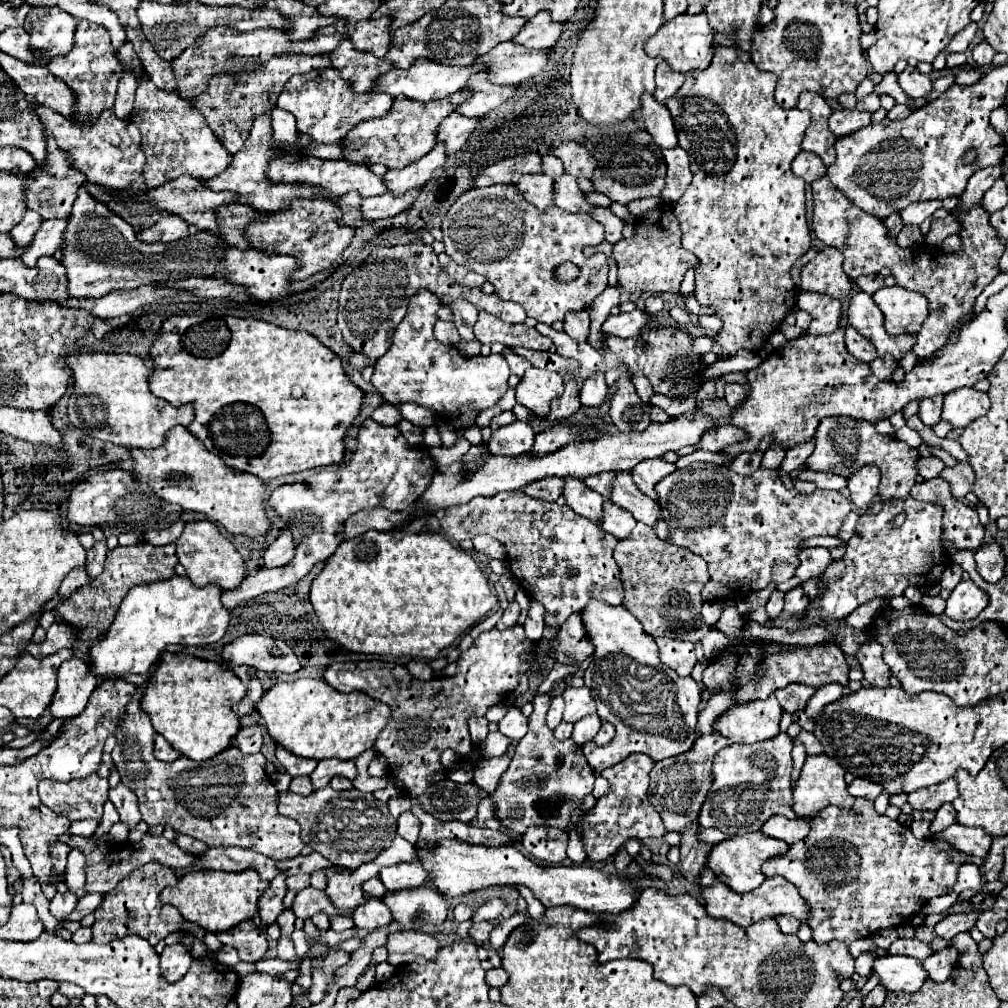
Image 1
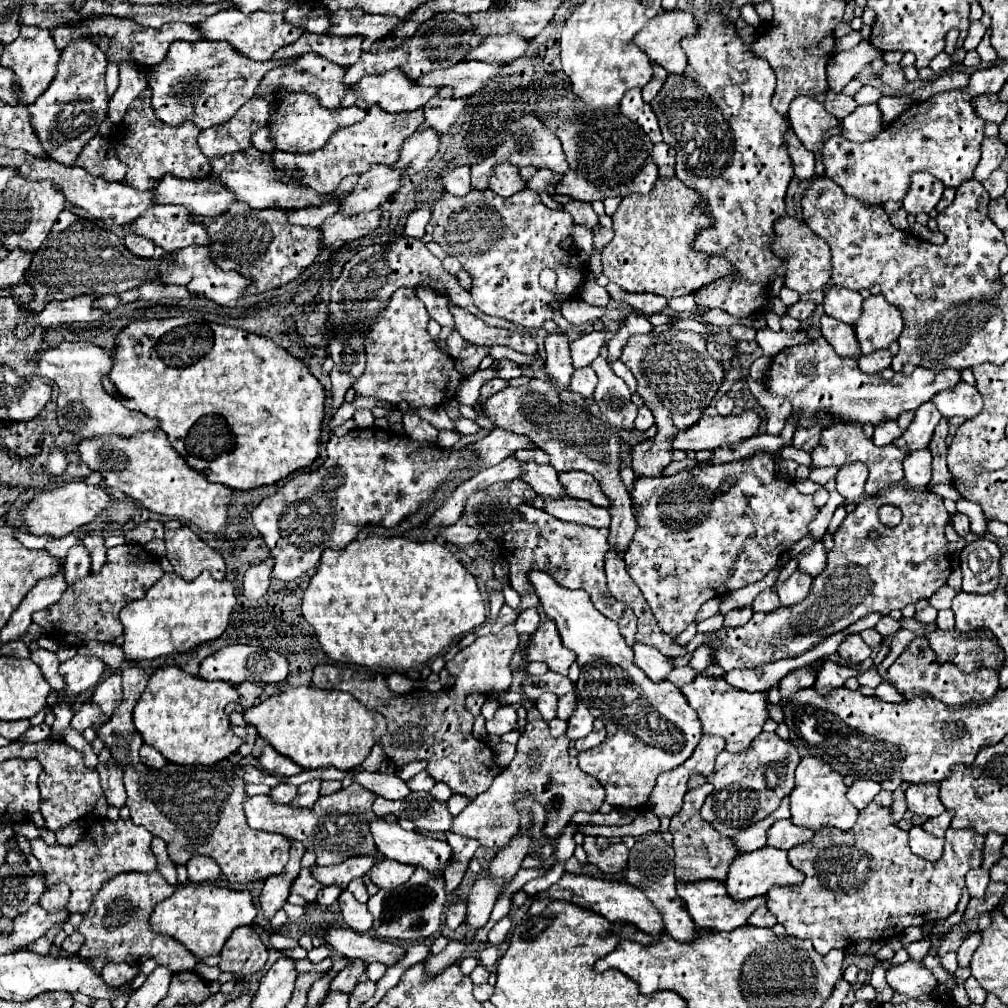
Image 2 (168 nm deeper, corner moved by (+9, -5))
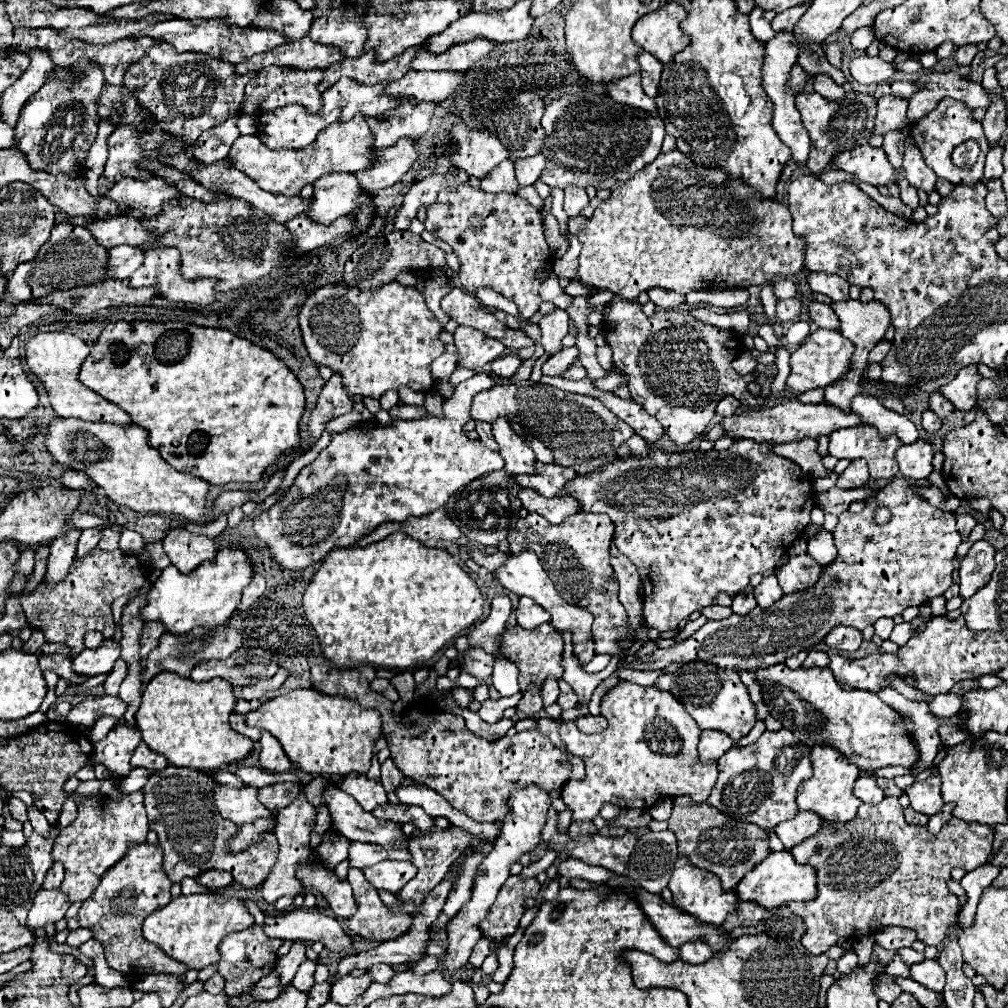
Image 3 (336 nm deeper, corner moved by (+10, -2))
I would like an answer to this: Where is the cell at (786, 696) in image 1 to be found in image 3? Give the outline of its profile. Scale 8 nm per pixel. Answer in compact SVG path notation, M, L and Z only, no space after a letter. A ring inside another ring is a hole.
M810 651L806 661L802 663L802 667L828 667L830 665L830 657L822 651Z

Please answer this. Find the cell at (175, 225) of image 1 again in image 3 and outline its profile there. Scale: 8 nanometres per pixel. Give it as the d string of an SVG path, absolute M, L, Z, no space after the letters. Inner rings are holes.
M118 245L108 251L106 277L108 279L128 279L142 265L142 249Z

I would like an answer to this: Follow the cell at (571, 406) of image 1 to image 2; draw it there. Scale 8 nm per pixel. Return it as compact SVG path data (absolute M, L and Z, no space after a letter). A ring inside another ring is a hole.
M553 332L545 340L545 372L549 378L555 380L555 386L559 390L567 390L571 376L573 376L573 362L569 356L569 340L563 332Z

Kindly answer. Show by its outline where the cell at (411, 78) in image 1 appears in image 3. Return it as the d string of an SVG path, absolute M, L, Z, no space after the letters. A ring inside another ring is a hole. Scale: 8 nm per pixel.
M342 77L338 83L334 83L322 93L320 113L340 109L340 121L350 121L354 115L378 117L384 111L390 111L392 105L398 105L398 99L382 95L382 89L384 83L358 85L356 81Z

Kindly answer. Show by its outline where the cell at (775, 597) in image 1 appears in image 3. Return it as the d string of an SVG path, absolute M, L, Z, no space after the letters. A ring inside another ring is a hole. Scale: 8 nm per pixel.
M770 575L770 577L764 577L762 583L758 587L754 587L754 595L756 595L756 601L762 609L768 609L772 603L776 603L784 593L782 593L782 587L776 579L776 575Z

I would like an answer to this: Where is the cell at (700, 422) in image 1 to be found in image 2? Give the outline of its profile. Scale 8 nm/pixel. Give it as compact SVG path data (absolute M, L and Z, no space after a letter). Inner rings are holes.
M743 410L739 416L703 416L671 438L673 450L713 450L727 442L751 438L759 428L759 414Z

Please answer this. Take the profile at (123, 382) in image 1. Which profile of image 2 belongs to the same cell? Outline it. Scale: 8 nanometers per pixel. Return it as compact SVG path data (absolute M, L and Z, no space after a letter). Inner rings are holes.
M63 342L47 348L39 358L39 374L53 380L59 386L57 398L57 422L59 426L79 440L87 436L123 436L131 438L135 432L157 430L159 420L145 416L143 412L129 410L119 398L111 396L103 388L103 378L109 376L113 368L113 356L109 356L101 346L91 342Z

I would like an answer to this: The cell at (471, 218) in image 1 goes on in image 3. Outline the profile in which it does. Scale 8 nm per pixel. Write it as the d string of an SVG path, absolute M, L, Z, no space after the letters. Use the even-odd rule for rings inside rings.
M468 183L458 185L456 189L444 187L438 193L436 201L426 209L424 225L426 225L426 231L430 231L436 237L440 237L442 241L446 241L458 255L458 259L460 259L458 279L462 283L462 289L466 289L468 293L474 295L478 287L490 287L490 289L502 293L506 299L514 301L524 319L530 319L538 311L542 299L538 295L540 281L536 275L542 267L546 267L550 263L546 257L540 257L540 255L550 255L550 259L552 259L552 253L544 239L542 215L526 199L520 199L514 193L496 193L496 195L484 193L480 189L474 189Z

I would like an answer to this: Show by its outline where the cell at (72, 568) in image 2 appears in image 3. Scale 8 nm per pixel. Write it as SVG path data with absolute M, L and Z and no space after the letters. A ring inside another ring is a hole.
M100 527L98 529L86 529L86 531L82 531L80 541L78 541L76 557L84 557L86 553L90 553L98 545L100 539L102 539L102 529Z

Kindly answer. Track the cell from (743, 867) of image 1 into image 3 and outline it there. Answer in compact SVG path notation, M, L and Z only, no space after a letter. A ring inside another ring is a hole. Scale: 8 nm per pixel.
M772 851L770 857L766 857L766 861L762 865L758 865L754 871L750 871L736 889L738 897L742 901L754 901L762 907L778 907L778 905L786 905L790 901L812 901L818 893L816 889L816 869L812 869L810 865L800 865L794 861L794 857L790 855L790 851Z

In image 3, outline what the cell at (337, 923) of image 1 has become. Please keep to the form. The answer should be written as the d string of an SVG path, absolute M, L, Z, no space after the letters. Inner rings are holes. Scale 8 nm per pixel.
M304 961L292 981L292 985L296 985L298 991L302 991L304 995L310 993L310 985L314 985L314 971L316 971L316 963L314 961Z

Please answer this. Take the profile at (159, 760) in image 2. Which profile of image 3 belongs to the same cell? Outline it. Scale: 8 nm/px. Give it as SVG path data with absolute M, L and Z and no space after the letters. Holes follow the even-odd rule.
M140 743L138 749L134 751L132 759L130 759L132 767L144 767L144 769L152 769L152 771L160 771L168 765L166 757L150 751L150 747L146 743Z

